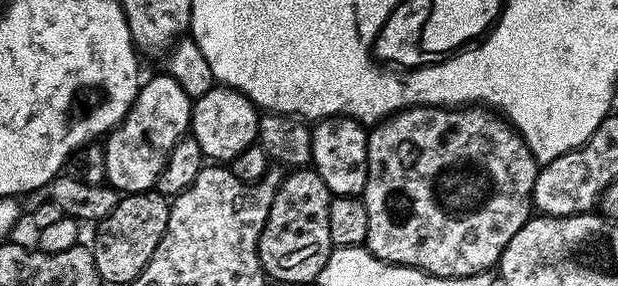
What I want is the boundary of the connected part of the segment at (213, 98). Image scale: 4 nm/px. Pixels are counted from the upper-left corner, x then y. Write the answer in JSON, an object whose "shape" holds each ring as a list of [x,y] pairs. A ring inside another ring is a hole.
{"shape":[[[216,87],[205,91],[205,95],[194,98],[191,107],[190,136],[201,143],[204,158],[215,163],[229,163],[245,147],[256,144],[259,136],[260,110],[247,98],[244,93],[236,89]]]}

